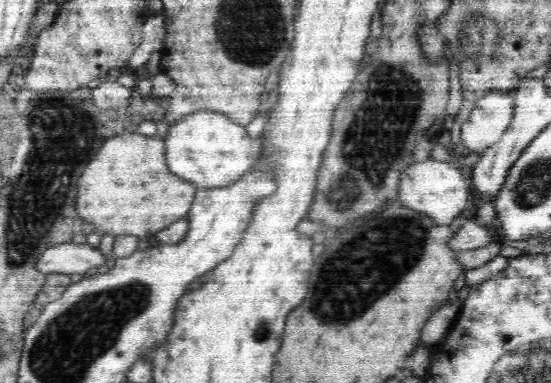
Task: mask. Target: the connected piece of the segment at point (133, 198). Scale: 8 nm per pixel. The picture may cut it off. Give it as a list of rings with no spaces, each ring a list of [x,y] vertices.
[[[135,130],[125,133],[125,135],[109,137],[109,139],[103,143],[101,151],[95,155],[95,159],[89,163],[89,167],[83,171],[81,179],[79,179],[76,197],[76,210],[79,217],[84,219],[87,223],[91,223],[91,225],[96,227],[97,231],[101,234],[111,234],[114,235],[115,238],[123,235],[135,235],[135,238],[139,240],[150,241],[155,238],[156,233],[159,233],[159,231],[162,231],[162,229],[165,229],[168,225],[174,223],[175,220],[187,216],[198,190],[188,181],[176,177],[173,173],[171,173],[171,171],[169,171],[169,166],[165,163],[165,145],[163,145],[163,143],[165,143],[164,139],[159,136],[148,137],[139,134]]]

